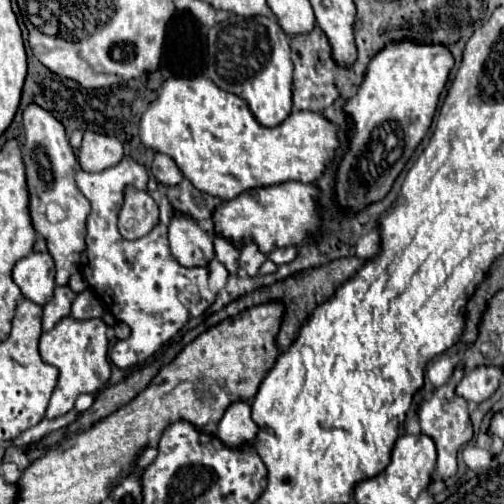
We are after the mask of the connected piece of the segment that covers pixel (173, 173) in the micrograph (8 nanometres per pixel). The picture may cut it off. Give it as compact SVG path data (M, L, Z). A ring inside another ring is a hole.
M156 152L156 156L154 156L152 174L164 186L176 186L184 178L182 172L180 172L180 168L176 166L176 162L172 162L172 158L168 158L166 154L160 154L160 152Z

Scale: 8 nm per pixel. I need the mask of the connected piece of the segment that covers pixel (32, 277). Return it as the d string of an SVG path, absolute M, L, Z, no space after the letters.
M32 252L18 260L12 270L12 278L20 286L22 294L40 306L52 300L56 288L54 274L56 268L48 252Z

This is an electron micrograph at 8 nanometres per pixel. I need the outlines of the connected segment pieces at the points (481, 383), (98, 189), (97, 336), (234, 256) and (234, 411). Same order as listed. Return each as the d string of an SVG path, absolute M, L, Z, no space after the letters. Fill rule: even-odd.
M478 366L476 370L464 374L460 384L456 386L456 394L462 396L466 402L480 404L496 392L496 388L500 386L500 378L500 366Z
M124 156L120 164L102 170L98 174L88 174L84 170L76 172L76 184L80 192L90 200L91 211L86 220L86 258L82 260L82 274L88 286L100 296L106 310L120 322L130 326L130 336L118 340L110 352L112 362L128 370L138 362L146 362L164 344L168 344L188 320L202 316L212 302L216 292L208 288L208 268L194 266L186 268L172 258L168 248L168 228L172 207L167 197L156 190L150 196L159 208L159 221L146 236L138 240L126 240L118 232L118 214L122 208L124 186L136 186L138 190L148 190L148 172L142 164Z
M72 316L62 318L52 330L40 336L40 356L44 362L60 370L58 384L52 392L46 418L56 418L74 408L74 400L80 394L98 394L110 380L110 362L108 362L108 326L100 318L76 320ZM96 372L100 376L96 376Z
M218 234L214 236L214 250L216 250L216 258L228 268L228 272L236 274L240 250L232 246L232 242L228 242L224 236L218 236Z
M234 402L228 406L224 418L218 424L218 438L232 448L250 444L258 432L258 426L250 418L250 402Z

